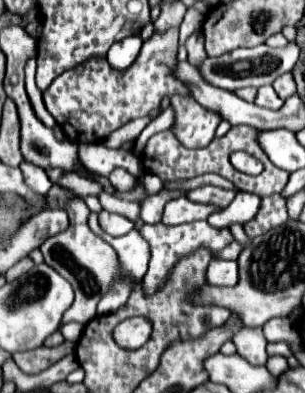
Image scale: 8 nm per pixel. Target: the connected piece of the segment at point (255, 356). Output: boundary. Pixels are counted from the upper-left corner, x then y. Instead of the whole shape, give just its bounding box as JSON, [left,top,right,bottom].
[232,327,266,365]

